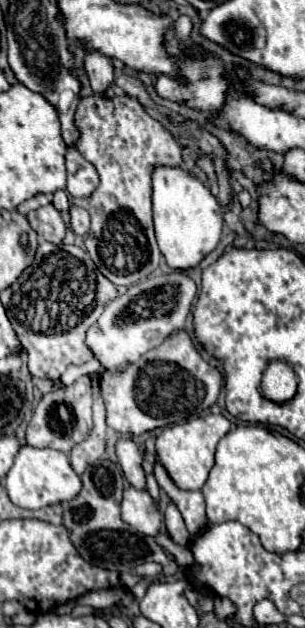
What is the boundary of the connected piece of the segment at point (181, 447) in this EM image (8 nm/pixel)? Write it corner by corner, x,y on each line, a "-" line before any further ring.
207,415
207,417
193,419
191,423
167,427
159,433
155,441
157,459
167,469
169,477
179,489
201,489
203,487
209,475
209,469
213,467
215,447
219,439
229,431
229,427
231,427
231,421
225,419
223,415

